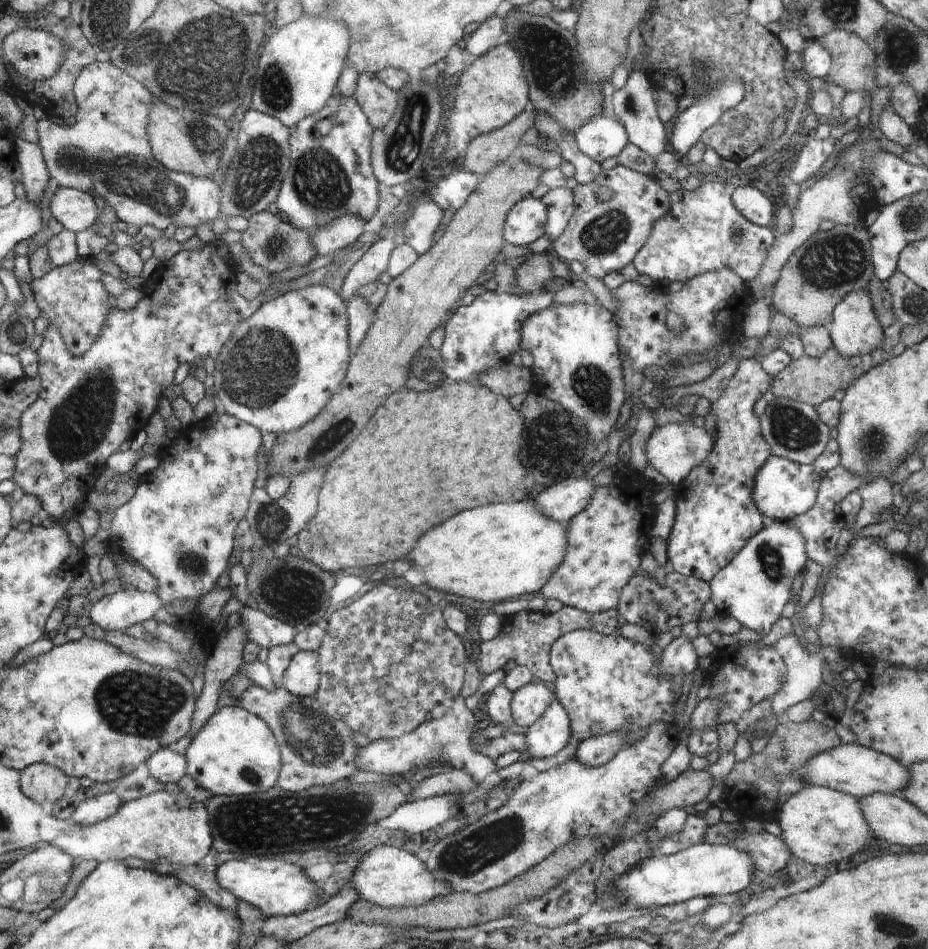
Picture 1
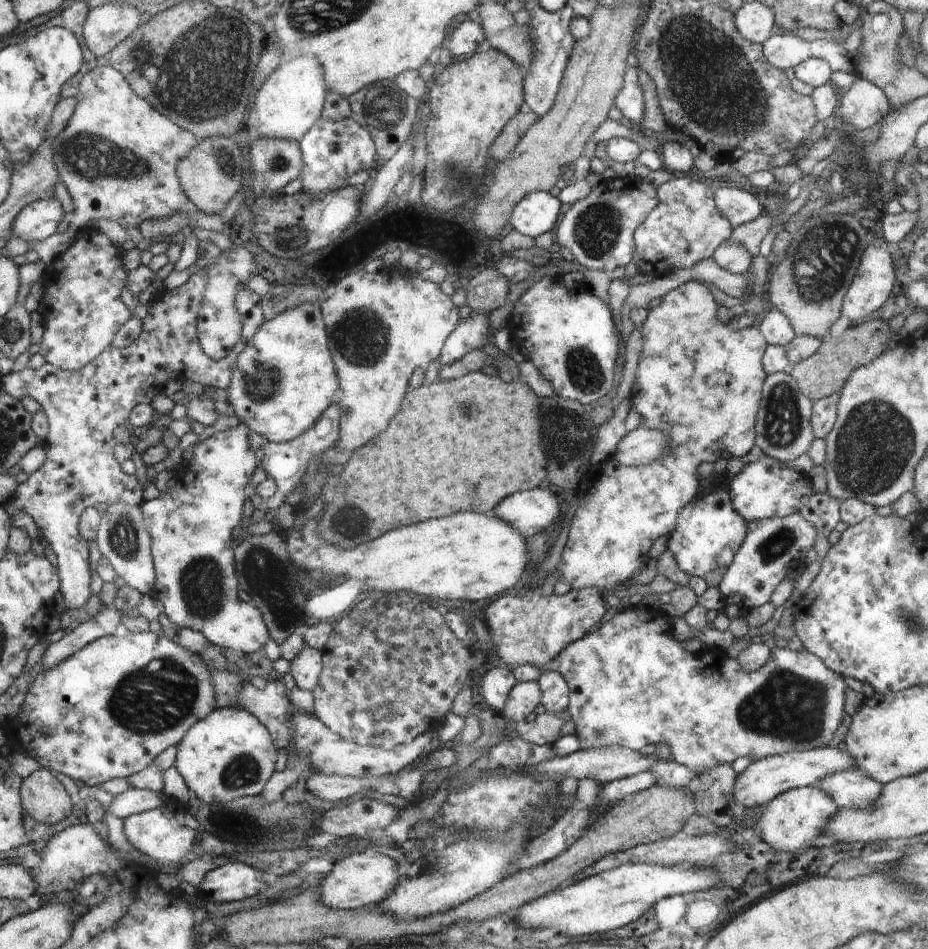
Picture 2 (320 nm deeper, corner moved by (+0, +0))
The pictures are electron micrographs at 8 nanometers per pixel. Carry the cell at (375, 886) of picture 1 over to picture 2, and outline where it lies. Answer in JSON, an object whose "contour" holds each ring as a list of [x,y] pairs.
{"contour":[[[344,853],[333,862],[333,869],[323,878],[316,889],[320,900],[331,909],[359,909],[376,906],[390,896],[398,884],[396,864],[390,857],[366,853]]]}

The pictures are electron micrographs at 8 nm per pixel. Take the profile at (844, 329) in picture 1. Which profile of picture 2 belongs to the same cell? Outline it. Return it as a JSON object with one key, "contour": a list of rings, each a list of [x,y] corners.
{"contour":[[[874,238],[862,255],[858,270],[846,291],[841,306],[841,315],[849,318],[853,324],[866,320],[869,314],[876,312],[888,300],[895,283],[889,244],[883,238]]]}

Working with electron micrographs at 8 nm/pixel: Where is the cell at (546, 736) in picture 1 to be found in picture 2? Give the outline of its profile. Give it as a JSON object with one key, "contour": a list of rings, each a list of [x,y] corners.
{"contour":[[[551,668],[543,670],[537,681],[543,692],[542,705],[550,714],[562,714],[569,706],[569,688],[566,680]]]}

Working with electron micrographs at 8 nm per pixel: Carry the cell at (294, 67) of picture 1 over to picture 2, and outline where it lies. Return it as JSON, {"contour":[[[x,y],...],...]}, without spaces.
{"contour":[[[311,56],[282,62],[262,84],[245,124],[254,138],[292,139],[299,141],[321,118],[328,93],[320,63]]]}

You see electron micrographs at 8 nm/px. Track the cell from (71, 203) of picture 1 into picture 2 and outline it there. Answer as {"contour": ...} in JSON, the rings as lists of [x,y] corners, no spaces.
{"contour":[[[56,198],[31,202],[17,214],[11,234],[30,243],[42,242],[56,233],[58,222],[64,215]]]}

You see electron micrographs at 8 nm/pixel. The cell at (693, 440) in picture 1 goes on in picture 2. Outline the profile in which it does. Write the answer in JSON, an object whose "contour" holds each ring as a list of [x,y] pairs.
{"contour":[[[638,426],[619,440],[613,457],[621,465],[637,467],[662,456],[667,451],[668,443],[669,438],[663,432]]]}

